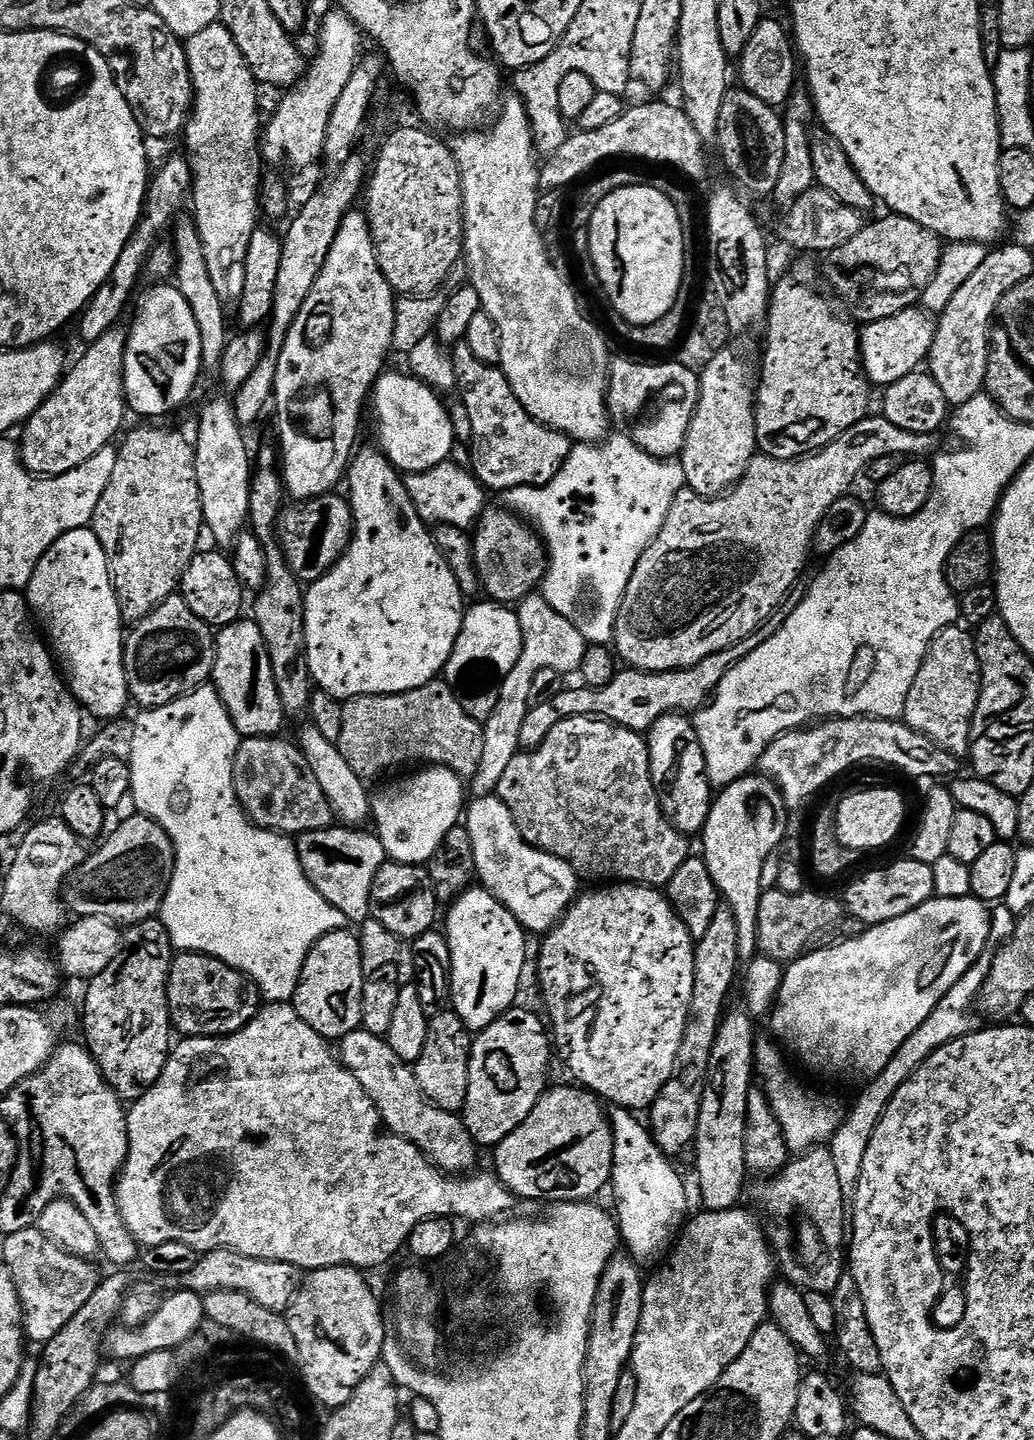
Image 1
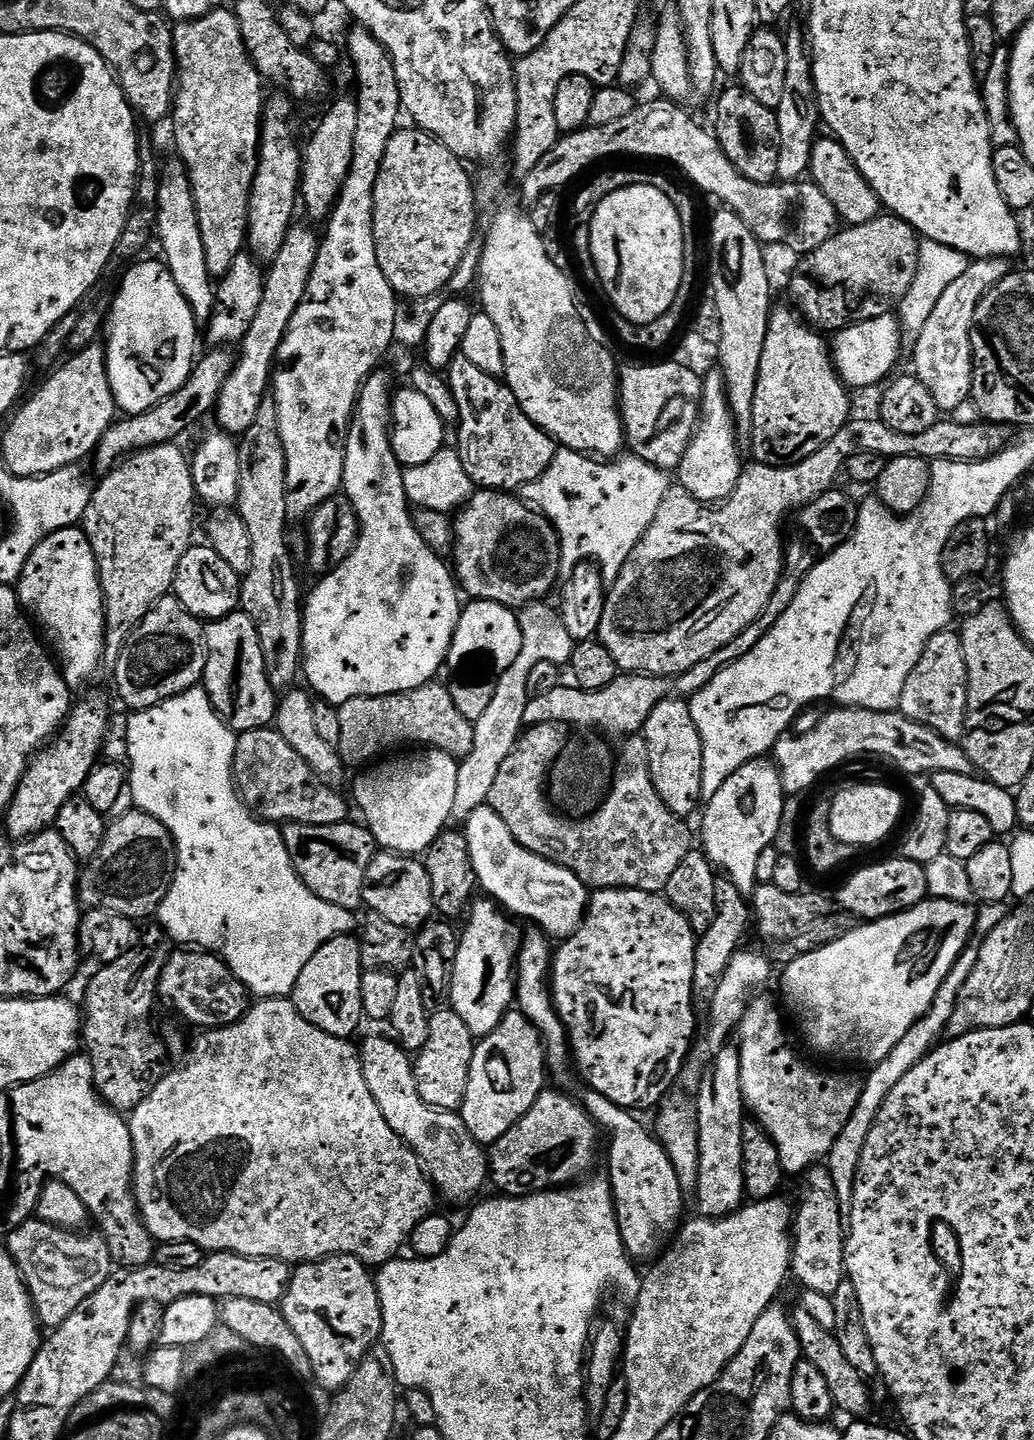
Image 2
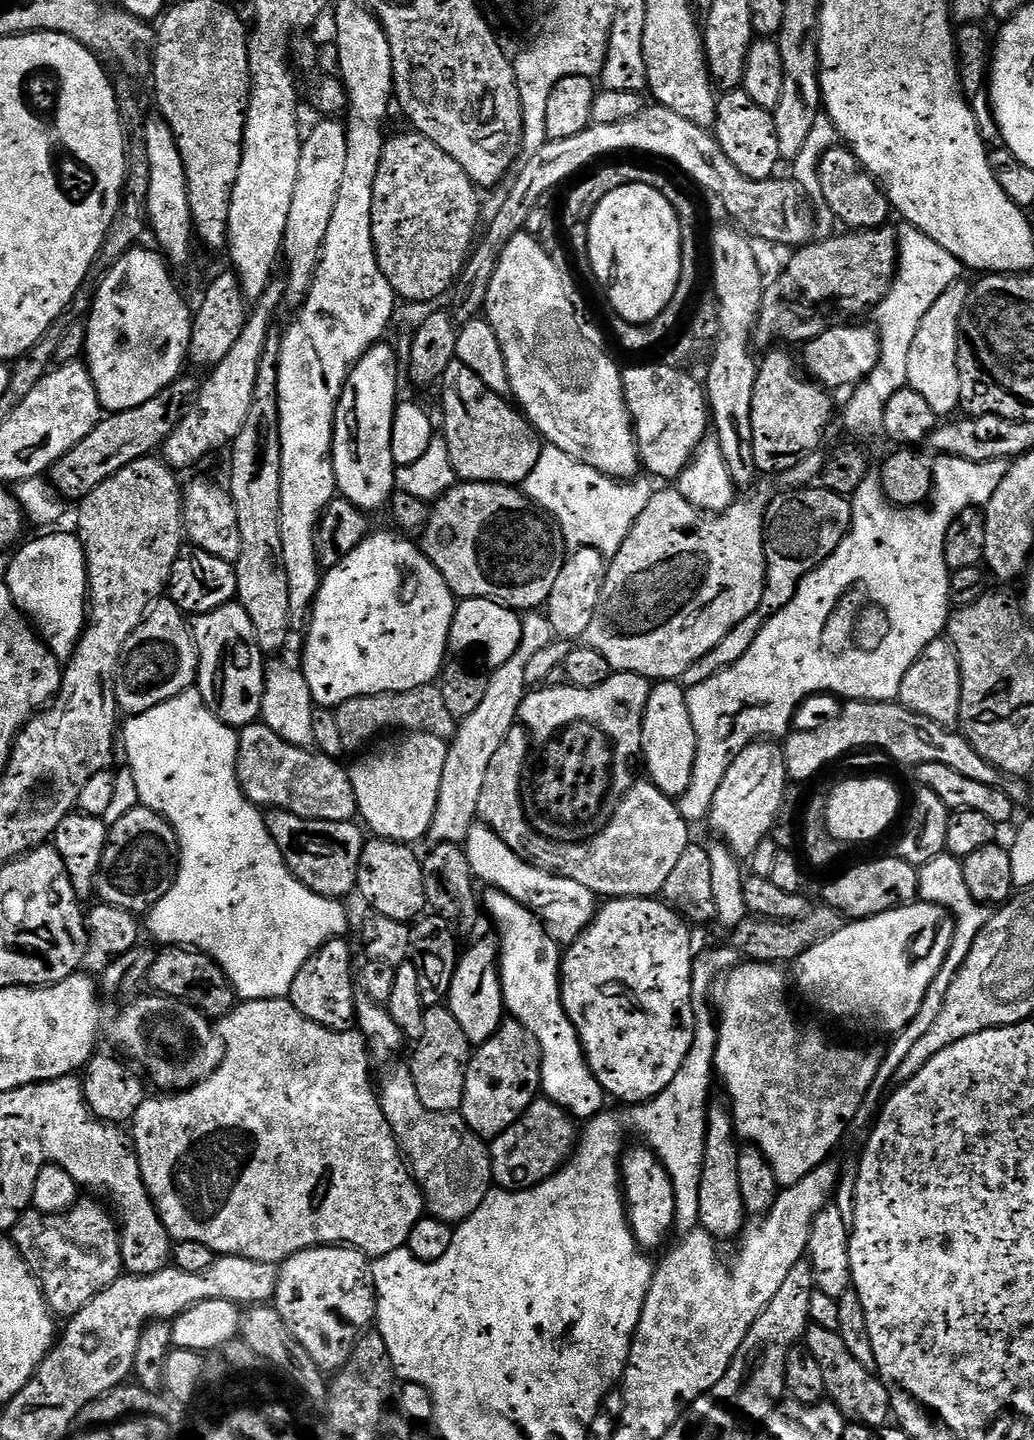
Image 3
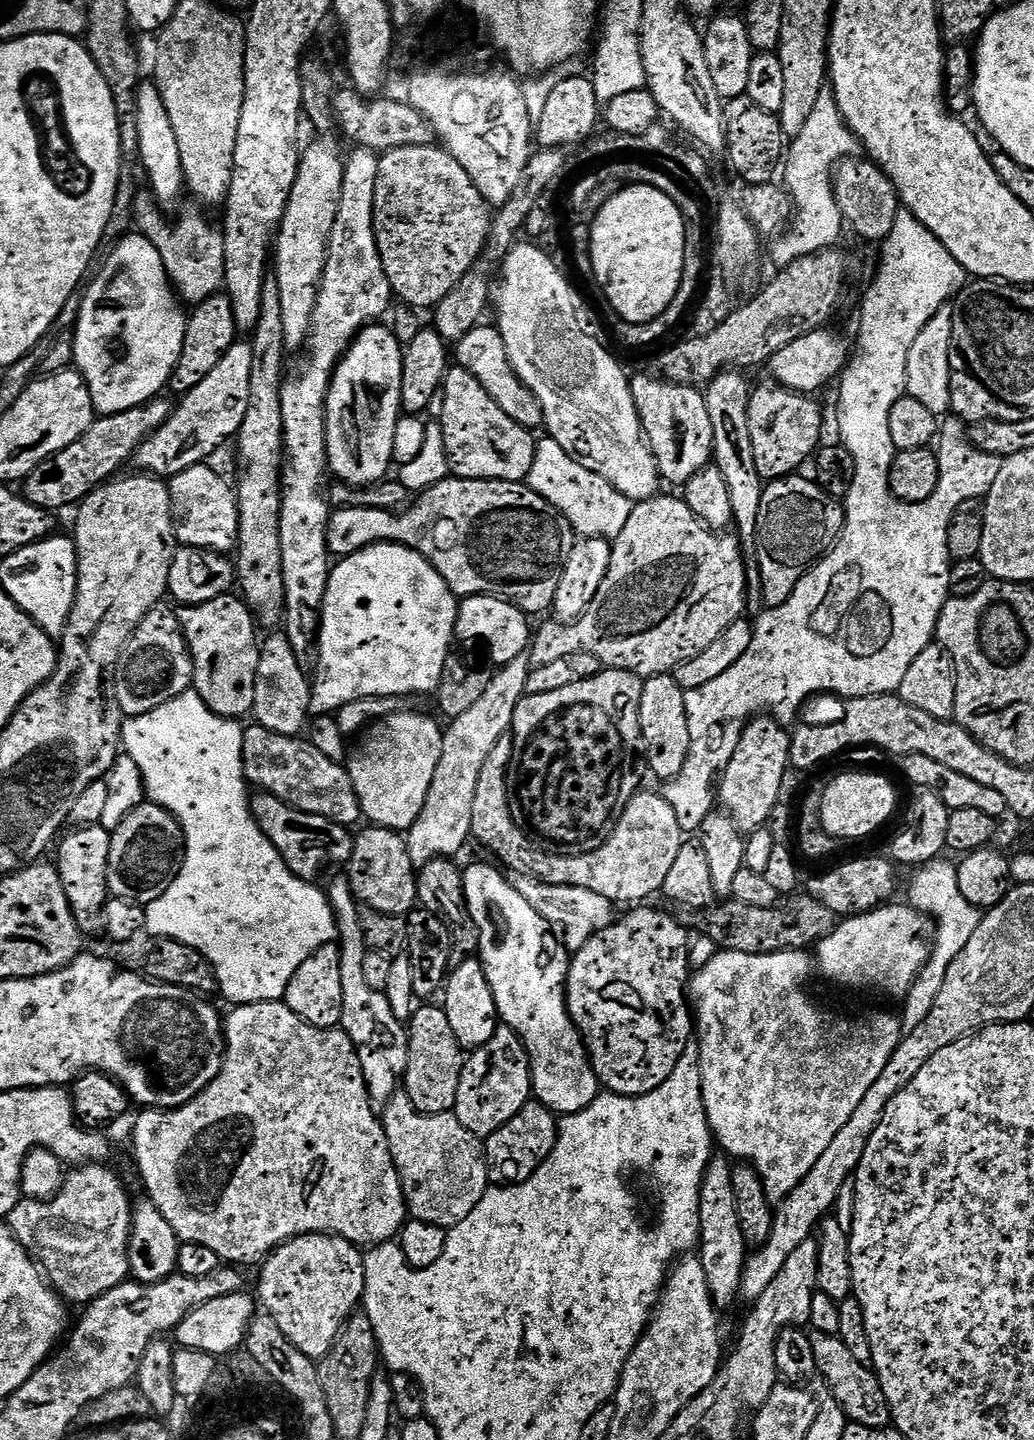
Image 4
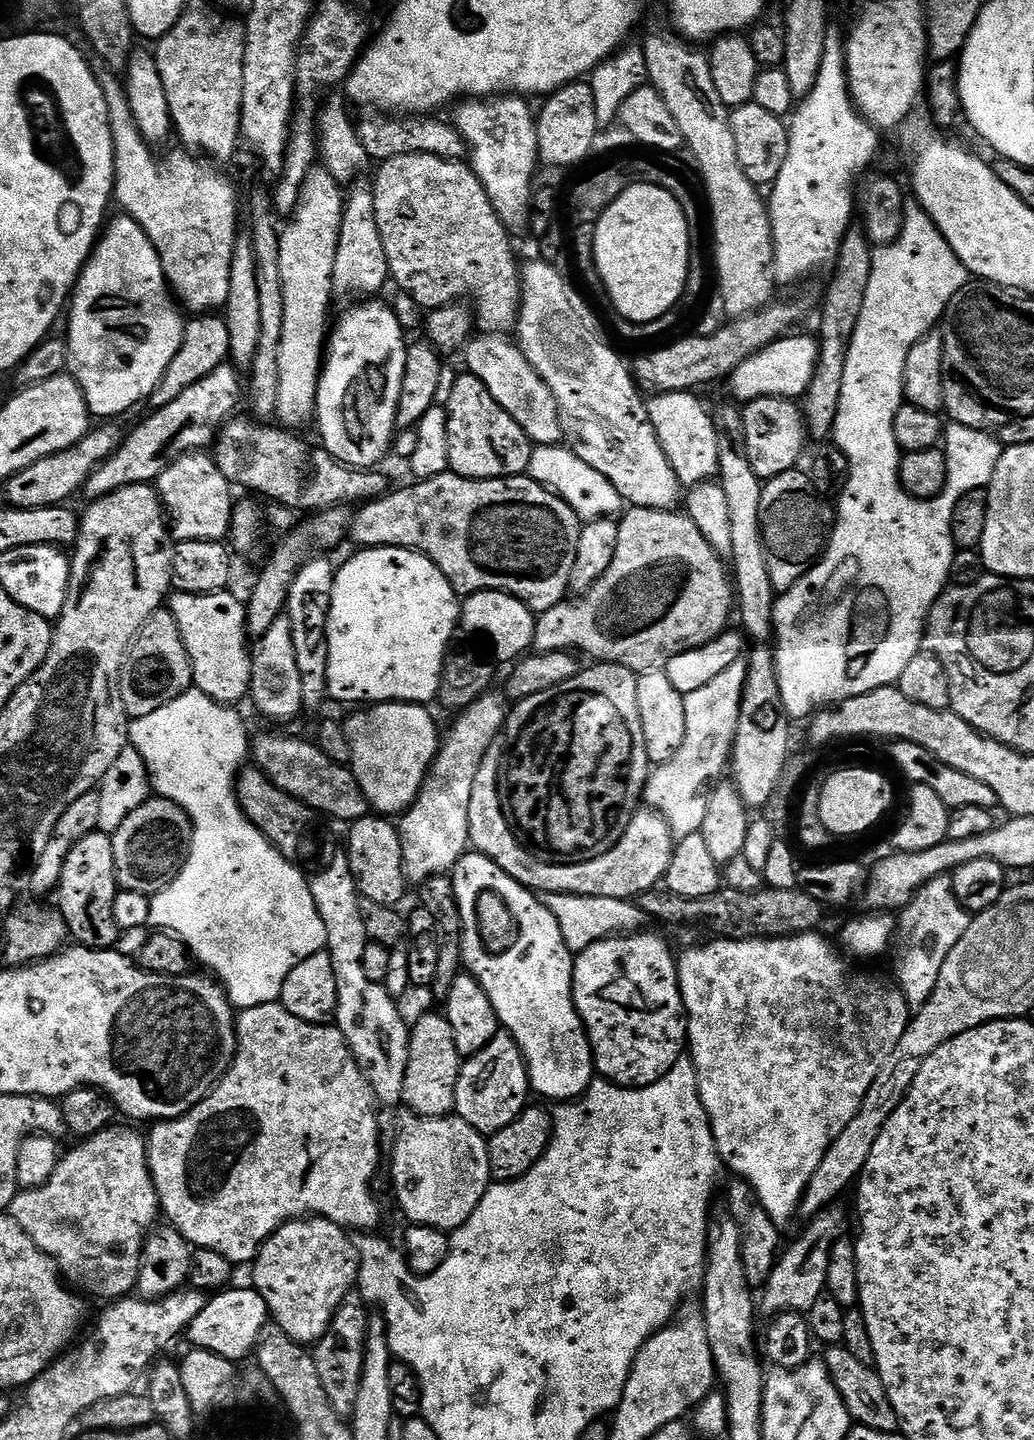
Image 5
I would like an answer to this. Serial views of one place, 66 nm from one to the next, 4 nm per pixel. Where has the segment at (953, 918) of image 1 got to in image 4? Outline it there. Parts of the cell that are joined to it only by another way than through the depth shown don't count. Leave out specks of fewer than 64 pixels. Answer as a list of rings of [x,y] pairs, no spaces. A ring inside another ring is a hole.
[[[889,902],[861,916],[841,919],[815,949],[814,964],[819,975],[821,972],[844,988],[873,988],[888,996],[907,996],[932,955],[934,924],[907,903],[896,903]]]

